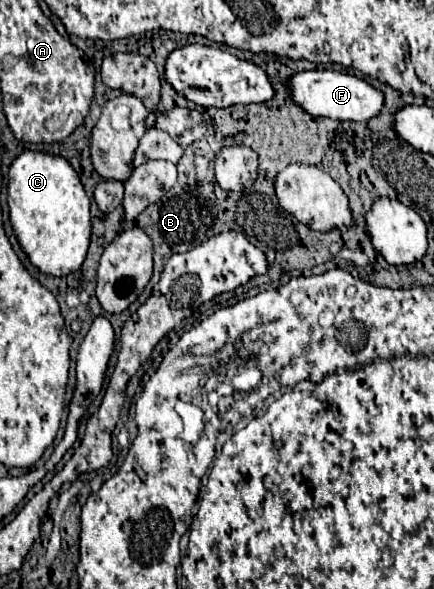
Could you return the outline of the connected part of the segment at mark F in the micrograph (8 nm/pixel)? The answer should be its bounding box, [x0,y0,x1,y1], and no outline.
[288,71,384,121]

